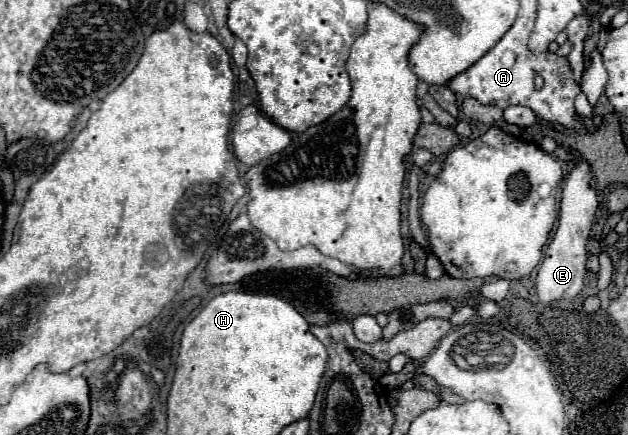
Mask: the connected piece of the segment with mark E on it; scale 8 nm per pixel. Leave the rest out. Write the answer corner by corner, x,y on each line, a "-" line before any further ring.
578,161
574,171
564,181
562,189
562,201
560,201
560,217
558,217
558,229
554,233
554,239
550,241
544,261
536,275
536,293
540,303
552,303
558,299
572,299
576,297
584,287
584,273
586,273
586,241
590,237
592,219
598,209
598,195
592,189
592,171
586,161

